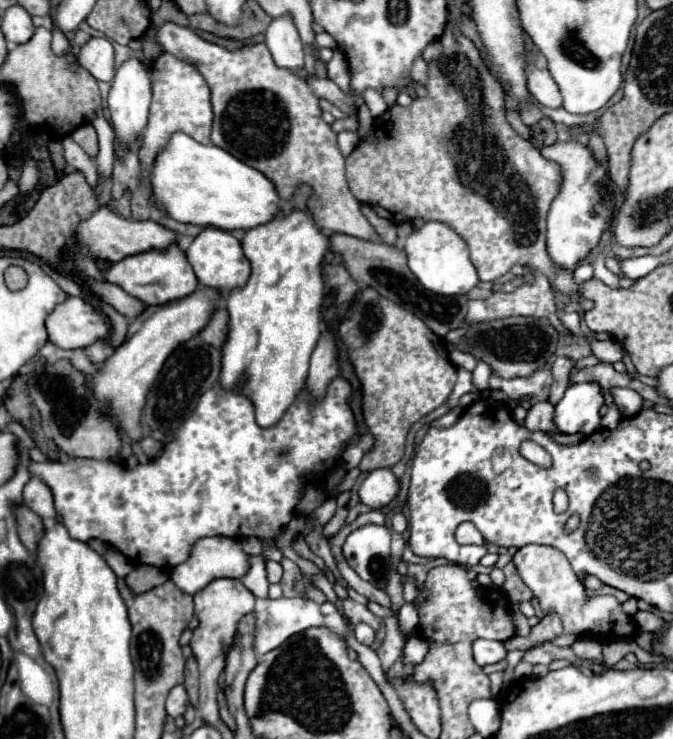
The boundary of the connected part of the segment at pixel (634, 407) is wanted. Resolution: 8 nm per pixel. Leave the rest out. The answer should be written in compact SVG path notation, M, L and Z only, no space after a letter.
M611 389L611 395L625 417L635 417L643 409L643 397L633 389Z

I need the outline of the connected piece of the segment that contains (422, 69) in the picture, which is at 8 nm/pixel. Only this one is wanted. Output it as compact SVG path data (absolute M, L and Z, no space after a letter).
M417 59L413 61L413 65L411 65L411 77L413 77L413 81L415 83L425 83L425 79L427 79L427 65L425 63L419 63Z

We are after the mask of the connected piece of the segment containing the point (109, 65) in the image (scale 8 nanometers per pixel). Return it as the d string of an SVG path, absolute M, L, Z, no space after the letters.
M107 37L89 39L81 47L77 59L97 81L113 81L113 75L115 75L113 45Z

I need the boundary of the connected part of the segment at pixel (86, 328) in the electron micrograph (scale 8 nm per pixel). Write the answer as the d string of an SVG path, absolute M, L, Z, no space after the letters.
M69 297L57 305L45 321L49 341L61 349L93 345L111 335L111 323L91 303L81 297Z

